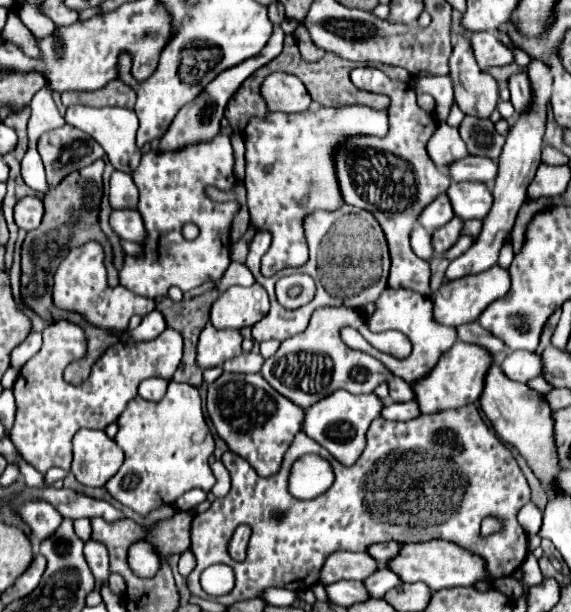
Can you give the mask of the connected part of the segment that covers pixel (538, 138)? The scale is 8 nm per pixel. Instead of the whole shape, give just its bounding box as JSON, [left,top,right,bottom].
[446,60,554,280]

